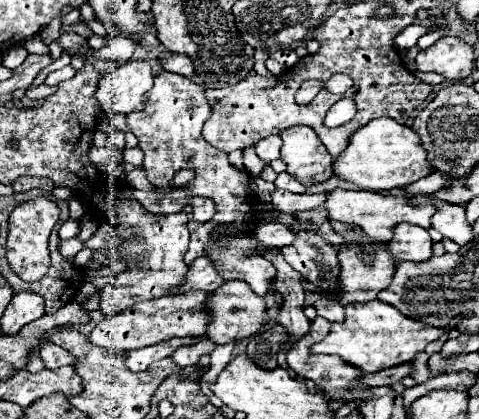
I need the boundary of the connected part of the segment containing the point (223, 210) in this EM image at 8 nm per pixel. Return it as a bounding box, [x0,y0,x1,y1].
[126,71,260,265]

